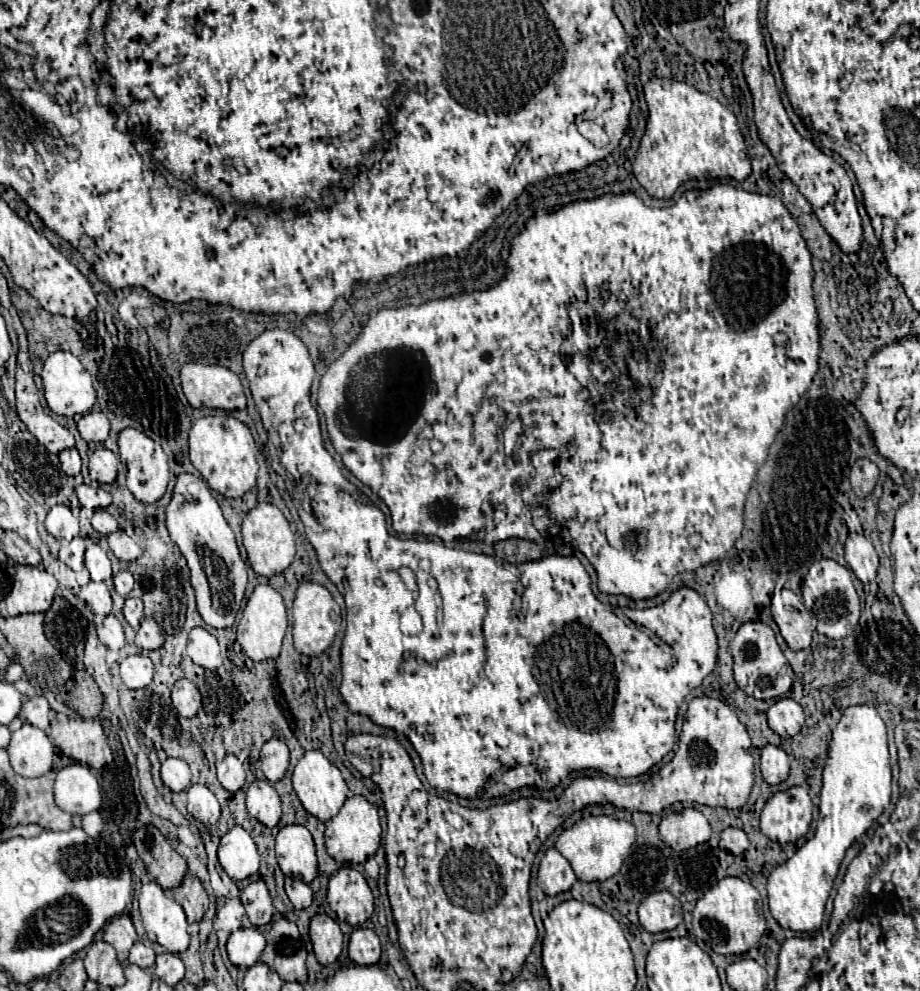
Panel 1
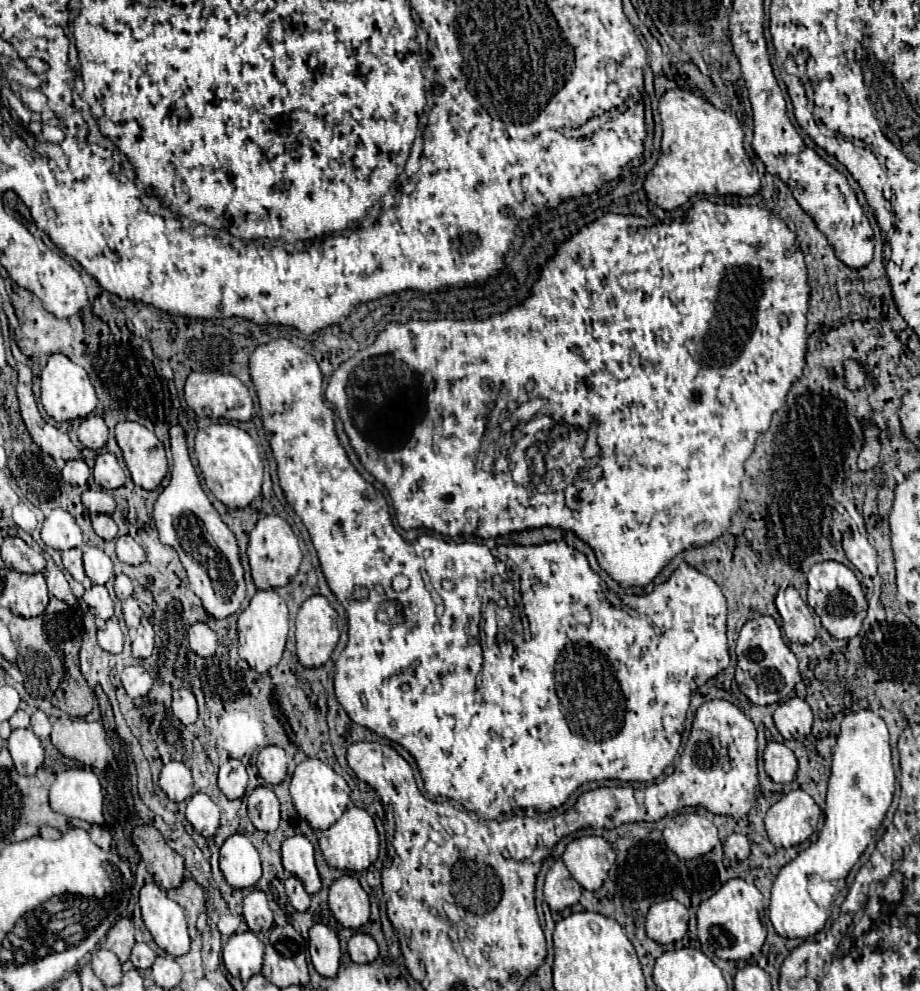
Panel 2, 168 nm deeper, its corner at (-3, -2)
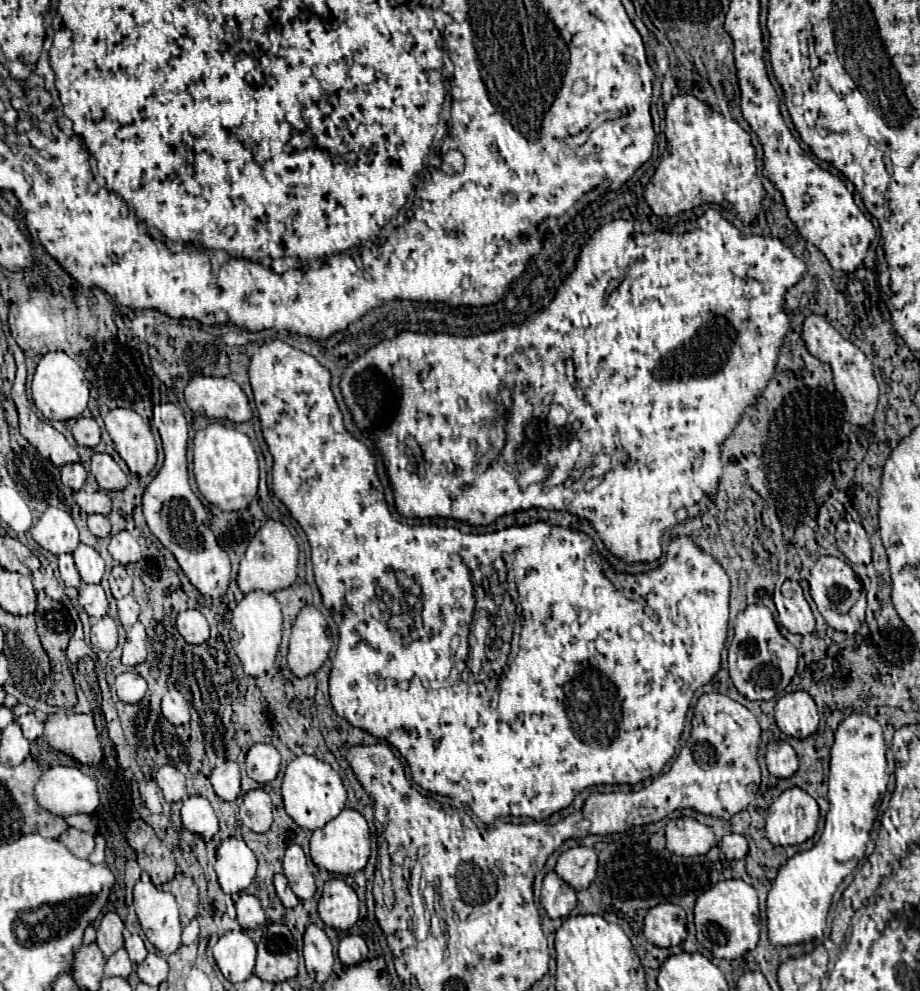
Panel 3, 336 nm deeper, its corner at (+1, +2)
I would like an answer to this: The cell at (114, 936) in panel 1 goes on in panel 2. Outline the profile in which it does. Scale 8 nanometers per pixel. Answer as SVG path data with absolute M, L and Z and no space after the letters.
M127 917L117 919L115 925L107 931L107 939L105 939L103 947L113 951L119 957L119 963L125 963L131 955L133 945L135 945L135 937L133 937L131 919L127 919Z

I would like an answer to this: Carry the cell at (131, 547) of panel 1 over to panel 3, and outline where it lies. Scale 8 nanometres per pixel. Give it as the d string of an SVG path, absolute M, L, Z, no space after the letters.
M121 531L117 535L111 535L111 543L109 543L109 553L113 555L113 559L117 559L119 563L127 565L127 563L135 563L141 557L141 547L137 543L135 537L131 537L127 531Z

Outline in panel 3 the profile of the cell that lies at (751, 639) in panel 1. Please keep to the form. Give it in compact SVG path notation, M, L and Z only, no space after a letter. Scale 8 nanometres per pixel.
M749 605L735 619L735 635L729 647L729 675L735 689L751 699L775 699L797 671L797 649L779 633L773 613L765 605Z

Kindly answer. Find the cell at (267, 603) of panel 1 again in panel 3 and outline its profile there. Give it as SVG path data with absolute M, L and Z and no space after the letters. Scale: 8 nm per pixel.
M265 591L247 593L231 613L231 627L239 637L235 643L235 653L241 659L243 671L251 677L259 677L267 673L275 663L281 645L281 627L283 627L281 605L273 597L273 593L265 593Z

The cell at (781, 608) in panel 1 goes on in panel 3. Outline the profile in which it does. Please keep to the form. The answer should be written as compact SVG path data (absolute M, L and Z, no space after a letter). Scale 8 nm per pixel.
M785 581L781 589L773 595L779 611L779 623L797 635L809 635L815 629L815 617L809 603L803 597L803 589L795 581Z

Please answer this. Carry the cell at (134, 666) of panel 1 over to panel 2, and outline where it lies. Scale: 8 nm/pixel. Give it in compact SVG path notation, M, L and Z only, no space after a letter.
M131 665L131 667L125 667L125 671L121 673L121 683L123 683L127 695L137 699L137 697L145 697L149 693L153 679L141 665Z

